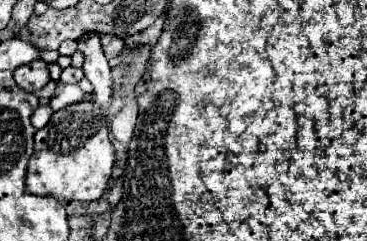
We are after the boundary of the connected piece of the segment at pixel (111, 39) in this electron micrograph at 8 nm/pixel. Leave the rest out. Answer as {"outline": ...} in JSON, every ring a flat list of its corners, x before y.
{"outline":[[101,35,101,49,103,49,107,59,113,59,113,57,117,57,121,53,123,39,115,37,115,35]]}

